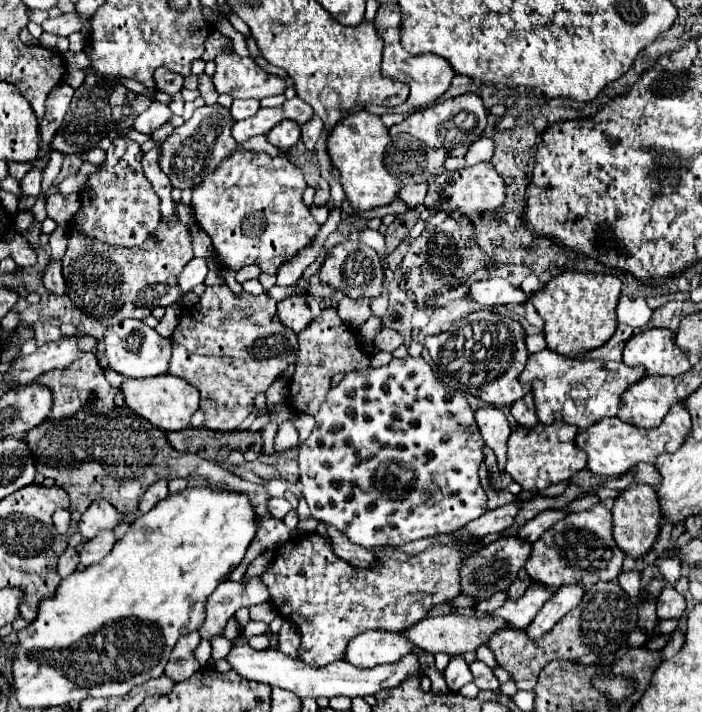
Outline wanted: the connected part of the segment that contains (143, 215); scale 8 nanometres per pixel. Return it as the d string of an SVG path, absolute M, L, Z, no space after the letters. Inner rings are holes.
M114 138L98 170L86 178L84 192L88 192L90 206L80 206L80 210L74 214L72 226L88 238L104 244L136 248L142 246L146 238L150 238L154 228L158 228L158 222L162 218L160 198L144 176L142 150L132 140Z

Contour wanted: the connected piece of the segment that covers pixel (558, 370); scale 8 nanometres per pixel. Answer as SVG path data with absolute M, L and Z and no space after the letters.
M544 348L542 352L530 354L520 382L530 382L536 404L536 416L542 424L552 424L554 414L560 412L568 424L588 428L606 416L616 416L622 392L646 376L642 366L626 366L624 362L604 360L574 360Z

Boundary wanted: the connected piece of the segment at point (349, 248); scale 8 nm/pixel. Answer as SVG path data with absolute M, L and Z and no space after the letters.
M346 240L342 244L336 244L328 252L328 256L326 256L326 260L324 260L324 264L322 264L320 272L318 272L318 278L320 278L322 284L328 284L328 286L344 292L352 300L356 300L360 296L376 298L382 292L384 272L382 272L382 262L380 262L378 254L376 254L376 250L372 250L370 246L366 246L362 242Z

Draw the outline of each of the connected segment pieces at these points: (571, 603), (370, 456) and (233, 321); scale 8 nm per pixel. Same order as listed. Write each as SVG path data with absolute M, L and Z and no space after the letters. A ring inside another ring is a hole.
M574 586L558 588L556 594L546 602L546 606L542 606L542 610L536 616L536 620L532 624L528 624L528 628L524 630L526 636L530 640L538 640L546 632L550 632L554 628L554 624L562 616L566 616L572 608L576 608L580 604L582 594L584 594L584 588L574 588Z
M406 356L402 360L394 358L390 364L382 366L382 368L362 368L362 370L354 370L350 374L346 374L342 378L342 382L334 388L330 388L330 392L326 394L326 400L322 402L318 414L316 414L316 426L310 434L310 438L302 444L300 454L298 454L298 480L302 484L302 496L310 506L310 514L324 524L330 524L334 528L338 528L342 534L346 534L346 538L352 544L358 544L362 548L374 548L374 546L402 546L408 544L412 540L420 540L426 536L436 536L436 534L444 534L444 532L454 532L458 528L462 528L464 524L468 524L470 520L480 518L486 512L486 492L480 486L480 476L478 476L478 468L484 462L484 438L482 432L476 424L476 408L472 408L468 404L468 400L462 396L462 392L450 392L446 390L436 376L432 374L432 368L424 362L424 358L412 358ZM388 464L400 464L404 468L412 468L414 472L414 490L408 490L402 498L392 500L388 496L382 496L380 490L376 490L376 472L380 466L388 466Z
M208 286L204 290L198 304L180 316L180 324L172 334L172 344L182 344L180 348L172 348L176 366L180 364L178 378L184 378L200 390L204 426L218 432L230 432L248 418L254 408L256 394L270 388L270 384L286 370L286 366L296 360L298 350L296 334L284 328L284 324L276 316L276 300L272 300L268 294L252 296L242 292L240 296L236 296L228 286Z

